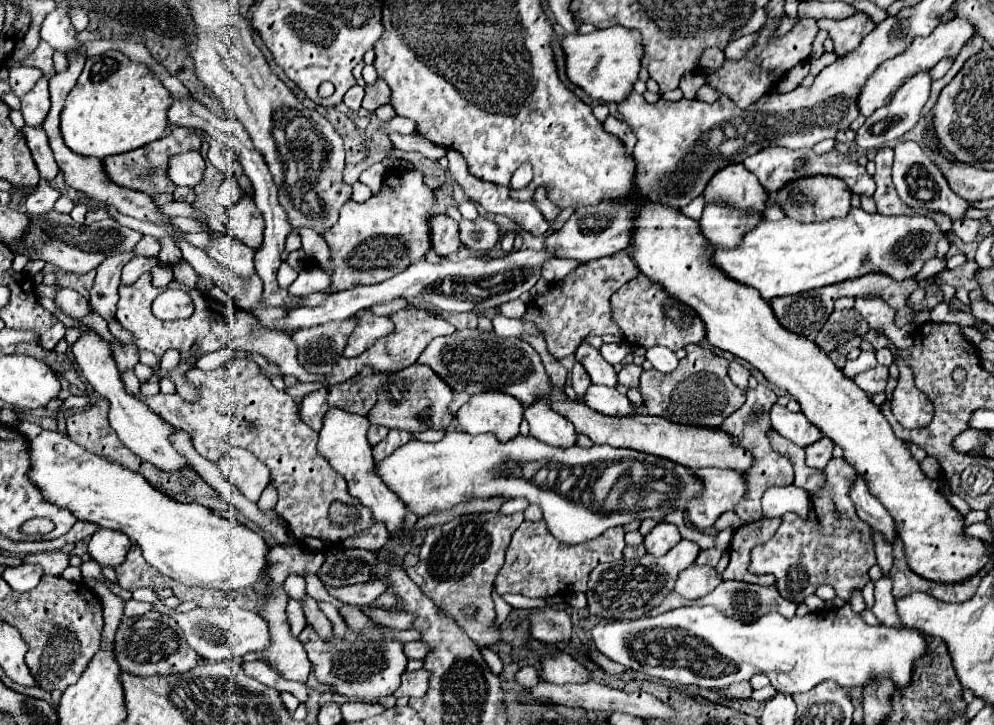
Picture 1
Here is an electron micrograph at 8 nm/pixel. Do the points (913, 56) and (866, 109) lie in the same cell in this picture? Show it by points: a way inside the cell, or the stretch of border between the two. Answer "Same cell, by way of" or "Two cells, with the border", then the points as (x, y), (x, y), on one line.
Same cell, by way of (887, 82)

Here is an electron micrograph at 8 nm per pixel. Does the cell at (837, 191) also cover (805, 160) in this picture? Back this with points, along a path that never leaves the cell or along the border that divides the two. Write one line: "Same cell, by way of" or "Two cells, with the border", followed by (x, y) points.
Two cells, with the border (780, 191), (787, 184), (803, 180), (806, 177), (834, 176), (845, 181), (845, 184), (848, 184), (848, 187), (853, 192)

